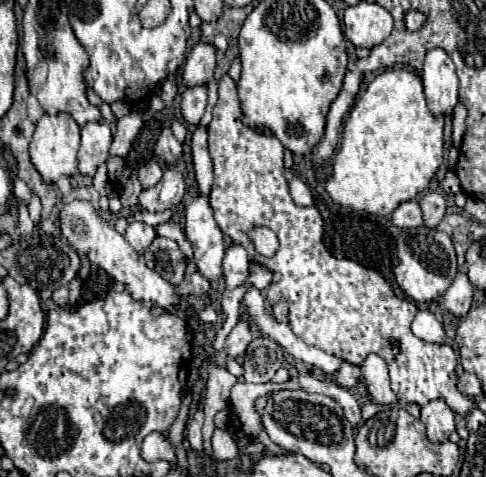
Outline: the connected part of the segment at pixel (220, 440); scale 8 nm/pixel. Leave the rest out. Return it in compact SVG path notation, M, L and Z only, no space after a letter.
M214 429L212 437L212 455L218 461L232 461L238 457L238 447L232 435L224 429Z

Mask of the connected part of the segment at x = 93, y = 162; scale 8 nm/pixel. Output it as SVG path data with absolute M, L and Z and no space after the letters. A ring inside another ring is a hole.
M106 121L86 123L82 127L82 143L78 151L80 173L94 177L100 163L108 159L108 149L112 143L112 131Z

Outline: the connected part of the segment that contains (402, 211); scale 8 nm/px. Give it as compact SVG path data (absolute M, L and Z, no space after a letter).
M406 201L400 203L398 209L392 215L392 223L400 229L412 229L412 227L422 227L424 219L422 219L422 209L418 205L418 201Z

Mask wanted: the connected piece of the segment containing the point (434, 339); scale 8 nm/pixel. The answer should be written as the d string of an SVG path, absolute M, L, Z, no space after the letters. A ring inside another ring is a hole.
M418 311L418 315L412 321L412 333L422 341L438 345L442 345L446 337L442 323L430 311Z

